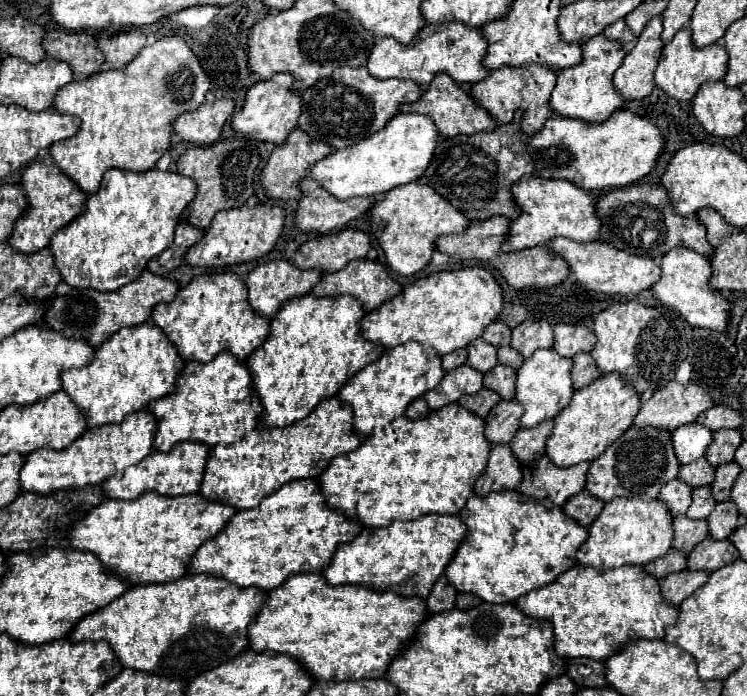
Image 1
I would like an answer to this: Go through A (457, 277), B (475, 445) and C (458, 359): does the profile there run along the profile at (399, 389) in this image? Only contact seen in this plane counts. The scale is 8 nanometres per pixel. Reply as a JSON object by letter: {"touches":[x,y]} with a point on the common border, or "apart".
{"A":{"touches":[418,343]},"B":{"touches":[384,428]},"C":{"touches":[441,364]}}

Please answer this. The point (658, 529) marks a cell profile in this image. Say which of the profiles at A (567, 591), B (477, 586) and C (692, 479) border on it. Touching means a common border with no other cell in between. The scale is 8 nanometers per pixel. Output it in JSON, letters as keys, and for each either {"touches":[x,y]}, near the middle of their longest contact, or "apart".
{"A":{"touches":[608,569]},"B":{"touches":[580,545]},"C":"apart"}

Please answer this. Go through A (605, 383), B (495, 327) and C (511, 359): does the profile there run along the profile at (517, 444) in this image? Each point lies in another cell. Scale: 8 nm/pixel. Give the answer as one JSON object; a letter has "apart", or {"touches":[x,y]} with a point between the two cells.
{"A":{"touches":[548,436]},"B":"apart","C":"apart"}

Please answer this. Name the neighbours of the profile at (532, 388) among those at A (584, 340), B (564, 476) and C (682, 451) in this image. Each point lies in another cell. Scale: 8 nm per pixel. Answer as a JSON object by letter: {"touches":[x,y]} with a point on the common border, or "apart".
{"A":{"touches":[560,354]},"B":"apart","C":"apart"}

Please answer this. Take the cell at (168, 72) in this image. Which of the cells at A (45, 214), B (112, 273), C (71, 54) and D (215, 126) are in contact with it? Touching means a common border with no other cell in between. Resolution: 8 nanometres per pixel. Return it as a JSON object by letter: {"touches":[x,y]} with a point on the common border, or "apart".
{"A":{"touches":[68,177]},"B":{"touches":[120,169]},"C":{"touches":[89,75]},"D":{"touches":[179,115]}}

